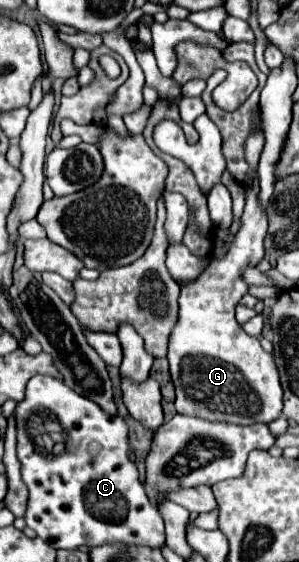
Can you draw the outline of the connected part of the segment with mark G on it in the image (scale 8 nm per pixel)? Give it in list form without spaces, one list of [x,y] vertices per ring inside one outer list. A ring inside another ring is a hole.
[[[259,125],[259,133],[255,131],[247,137],[245,145],[245,157],[251,165],[251,179],[245,185],[247,203],[241,215],[241,227],[229,247],[229,253],[223,259],[213,259],[197,281],[181,289],[179,319],[169,337],[167,353],[169,371],[177,393],[177,413],[233,425],[271,423],[281,417],[283,409],[283,389],[273,357],[261,347],[259,339],[247,335],[235,319],[235,305],[249,291],[249,285],[241,273],[247,267],[257,267],[265,255],[263,239],[267,235],[267,217],[257,203],[257,163],[261,149],[263,131]]]

